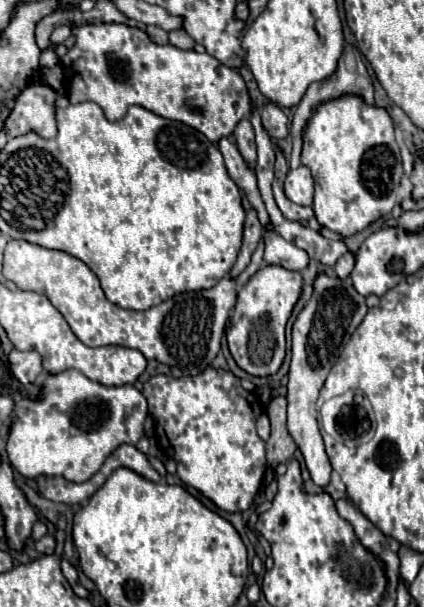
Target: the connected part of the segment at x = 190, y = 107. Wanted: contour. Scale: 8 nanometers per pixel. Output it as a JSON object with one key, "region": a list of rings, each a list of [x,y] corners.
{"region":[[[127,24],[71,26],[71,34],[75,36],[75,44],[63,56],[63,70],[69,78],[69,102],[95,102],[103,108],[105,118],[111,122],[123,118],[127,106],[137,104],[147,108],[149,112],[155,112],[157,116],[179,120],[199,130],[203,136],[207,136],[209,142],[217,144],[221,138],[231,136],[235,126],[251,112],[249,92],[241,74],[223,66],[209,54],[197,54],[195,50],[185,52],[169,44],[159,46],[143,30],[131,28]]]}

